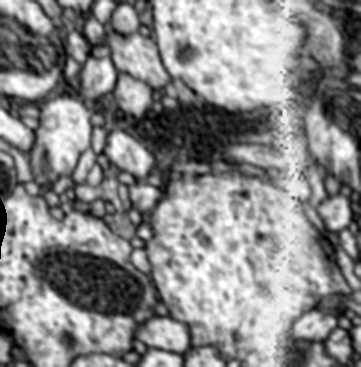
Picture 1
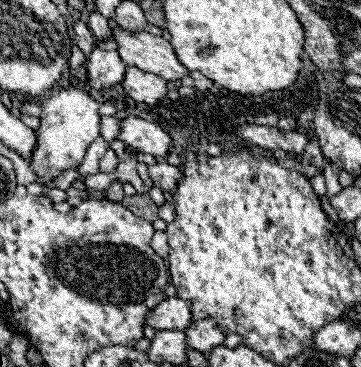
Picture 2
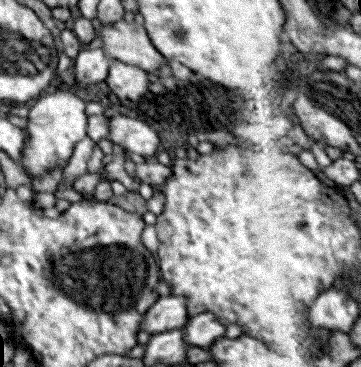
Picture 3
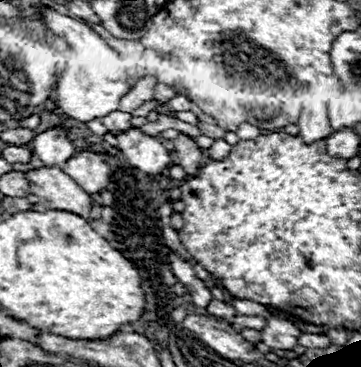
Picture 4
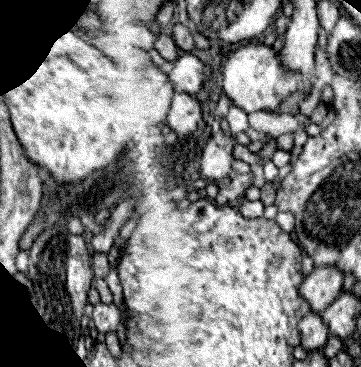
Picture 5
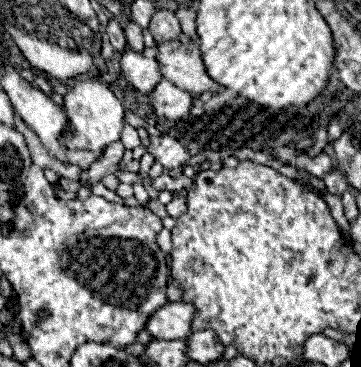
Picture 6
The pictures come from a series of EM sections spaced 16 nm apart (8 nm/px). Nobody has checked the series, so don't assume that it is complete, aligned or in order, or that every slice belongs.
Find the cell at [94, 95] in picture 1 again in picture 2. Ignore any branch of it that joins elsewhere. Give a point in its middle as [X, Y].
[105, 68]

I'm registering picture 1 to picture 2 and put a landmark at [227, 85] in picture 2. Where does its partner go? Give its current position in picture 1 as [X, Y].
[210, 99]

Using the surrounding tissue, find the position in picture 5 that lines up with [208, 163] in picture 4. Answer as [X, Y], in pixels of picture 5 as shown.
[234, 208]

